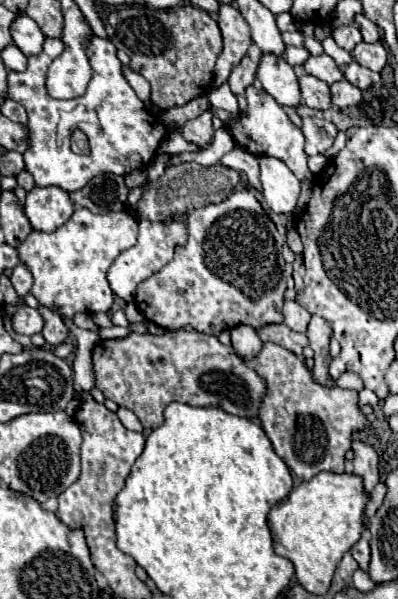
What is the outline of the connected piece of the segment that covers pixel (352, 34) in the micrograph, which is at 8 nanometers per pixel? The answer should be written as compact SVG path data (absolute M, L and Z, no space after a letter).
M354 23L336 27L336 29L332 31L332 37L334 37L334 41L336 41L340 47L344 47L346 51L352 51L354 45L362 41L362 35L360 35L360 31L358 31L358 27L356 27Z

